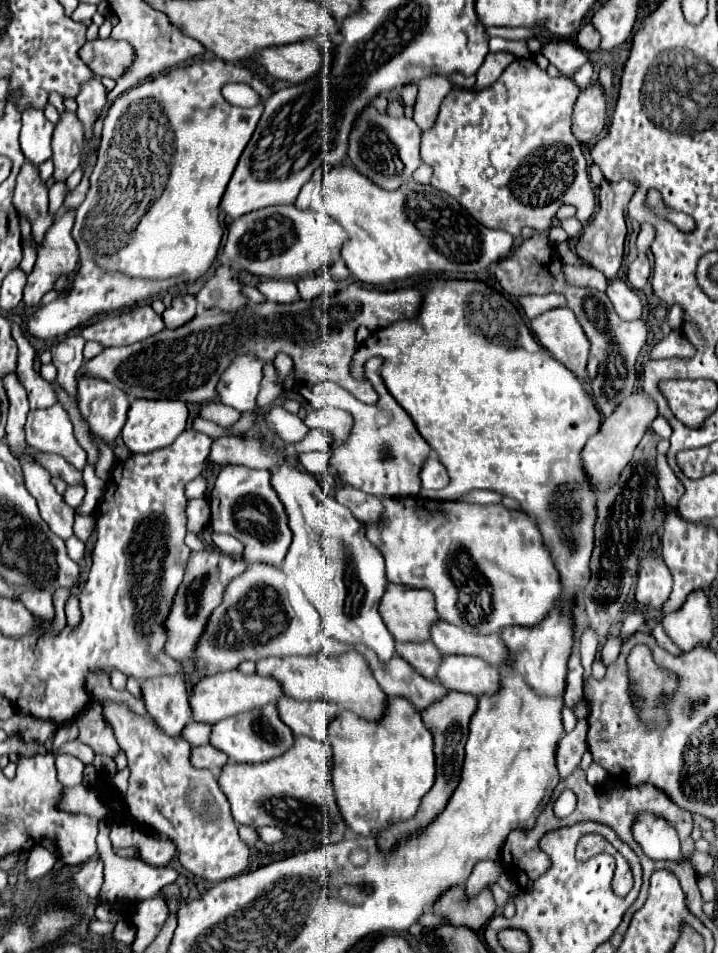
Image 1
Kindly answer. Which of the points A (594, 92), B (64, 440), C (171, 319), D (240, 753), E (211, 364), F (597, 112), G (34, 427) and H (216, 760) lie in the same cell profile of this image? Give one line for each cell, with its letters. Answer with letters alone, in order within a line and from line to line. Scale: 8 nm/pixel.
A F
B G
C
D
E
H

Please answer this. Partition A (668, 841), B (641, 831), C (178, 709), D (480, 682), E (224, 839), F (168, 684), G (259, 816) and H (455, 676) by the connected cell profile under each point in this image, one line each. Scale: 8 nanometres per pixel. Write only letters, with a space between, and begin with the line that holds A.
A B
C F
D H
E
G

